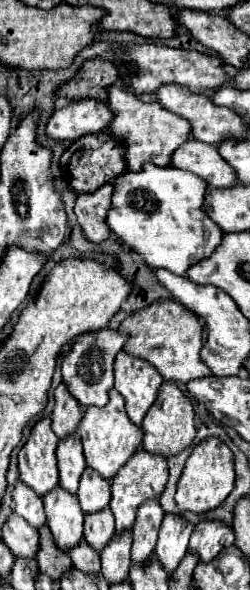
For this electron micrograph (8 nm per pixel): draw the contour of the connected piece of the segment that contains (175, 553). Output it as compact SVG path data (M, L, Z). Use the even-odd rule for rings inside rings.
M176 514L164 516L158 534L158 544L156 544L156 558L160 560L162 568L168 574L172 574L178 568L180 560L186 556L192 530L194 530L192 524L188 524L180 516Z

